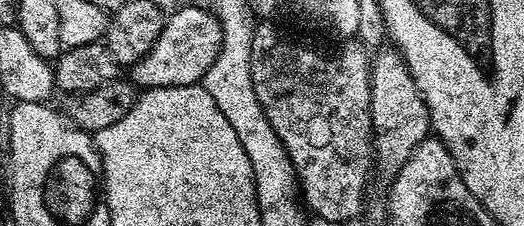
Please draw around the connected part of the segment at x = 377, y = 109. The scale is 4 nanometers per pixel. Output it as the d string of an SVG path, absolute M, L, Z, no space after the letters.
M384 46L379 49L371 57L370 60L370 71L372 73L372 93L370 94L370 110L372 111L372 146L374 149L374 164L378 169L378 172L381 172L382 175L388 176L387 178L395 178L397 174L402 170L402 166L412 157L412 151L415 150L418 145L423 140L429 139L430 136L430 125L428 122L428 107L426 106L426 102L422 98L422 94L418 90L418 86L414 82L414 78L410 74L410 70L408 69L408 64L404 61L404 57L400 55L399 51L395 47L392 46Z

